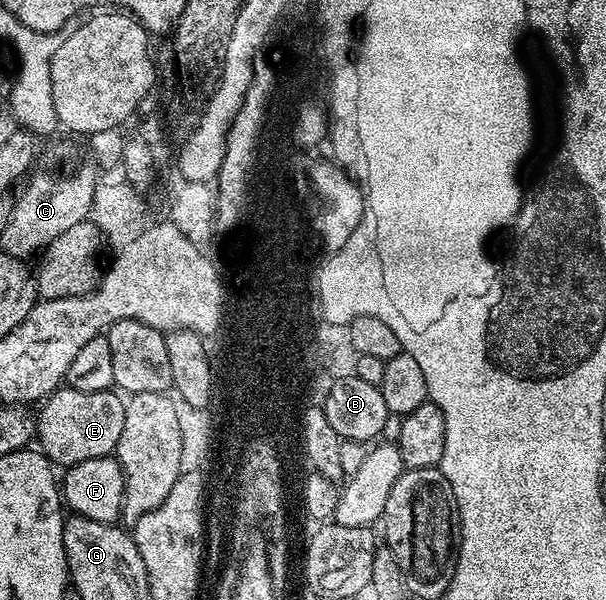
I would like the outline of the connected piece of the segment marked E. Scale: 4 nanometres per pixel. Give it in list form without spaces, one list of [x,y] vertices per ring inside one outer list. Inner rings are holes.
[[[62,386],[50,394],[37,413],[35,433],[39,449],[56,466],[69,468],[92,458],[111,455],[124,430],[125,399],[114,390],[78,391]]]

